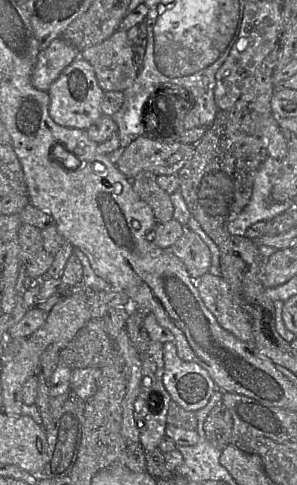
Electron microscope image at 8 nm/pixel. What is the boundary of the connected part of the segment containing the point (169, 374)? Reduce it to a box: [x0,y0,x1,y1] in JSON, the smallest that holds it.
[163,344,217,412]

